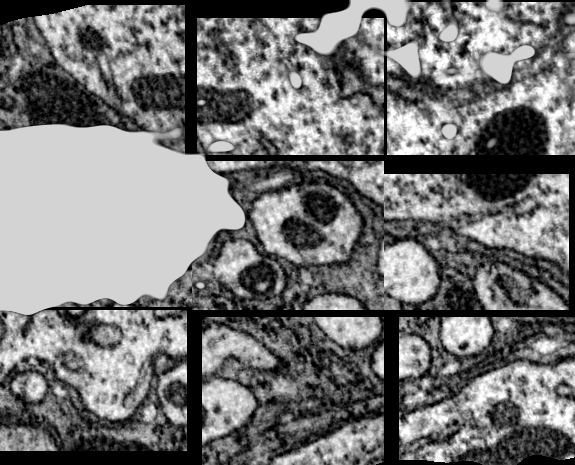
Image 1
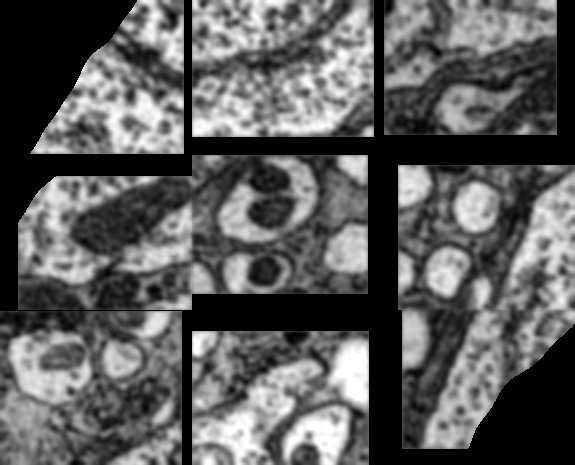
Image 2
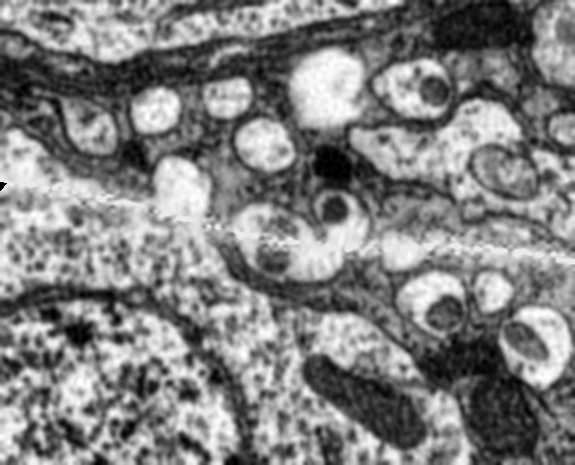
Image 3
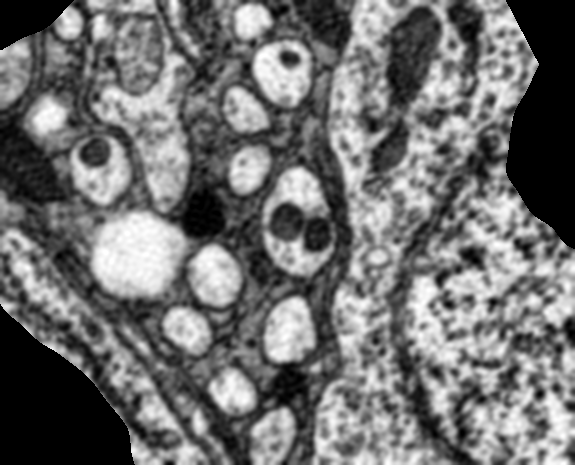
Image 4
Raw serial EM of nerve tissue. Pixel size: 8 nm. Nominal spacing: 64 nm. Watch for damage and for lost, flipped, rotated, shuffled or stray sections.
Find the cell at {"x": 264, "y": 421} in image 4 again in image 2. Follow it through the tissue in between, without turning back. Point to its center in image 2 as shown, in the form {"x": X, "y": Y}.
{"x": 463, "y": 107}

